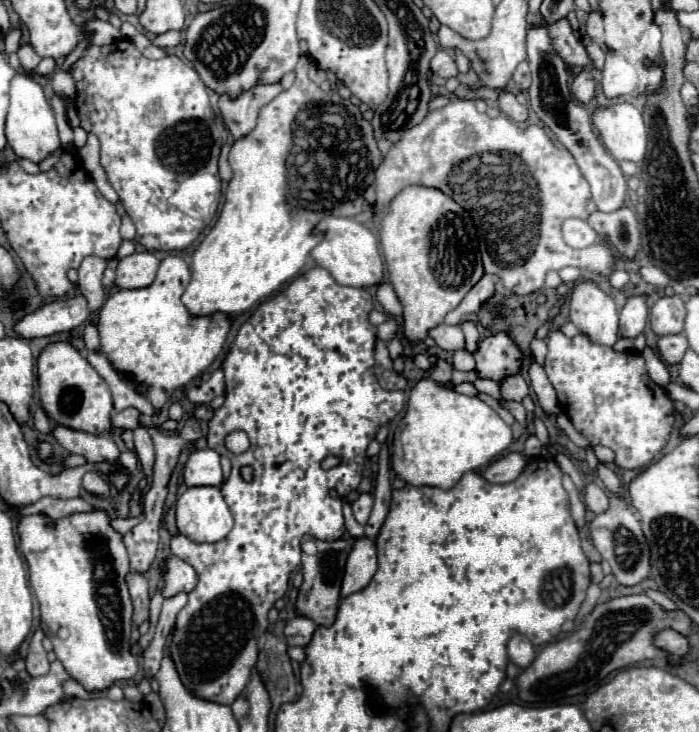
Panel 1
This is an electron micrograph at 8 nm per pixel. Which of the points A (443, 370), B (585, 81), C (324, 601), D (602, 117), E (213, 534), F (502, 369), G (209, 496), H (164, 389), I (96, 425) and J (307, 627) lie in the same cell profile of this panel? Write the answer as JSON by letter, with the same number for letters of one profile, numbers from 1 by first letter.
{"A":1,"B":2,"C":3,"D":4,"E":5,"F":6,"G":5,"H":7,"I":8,"J":9}

